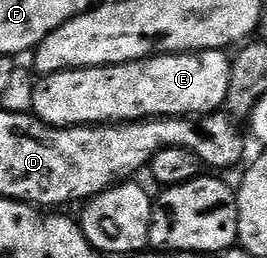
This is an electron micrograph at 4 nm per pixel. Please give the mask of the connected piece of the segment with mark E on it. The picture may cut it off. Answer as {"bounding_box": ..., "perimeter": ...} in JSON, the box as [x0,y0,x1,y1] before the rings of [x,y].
{"bounding_box":[32,49,231,129],"perimeter":[[[209,49],[203,53],[155,55],[123,65],[101,65],[91,69],[65,69],[59,73],[47,73],[36,80],[36,95],[32,95],[32,113],[44,123],[61,129],[73,125],[108,125],[156,117],[188,117],[213,113],[226,104],[231,60],[229,52]]]}

